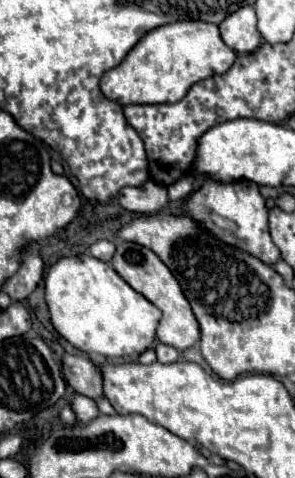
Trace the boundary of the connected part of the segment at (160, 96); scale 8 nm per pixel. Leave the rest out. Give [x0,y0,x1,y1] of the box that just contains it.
[100,21,236,105]

